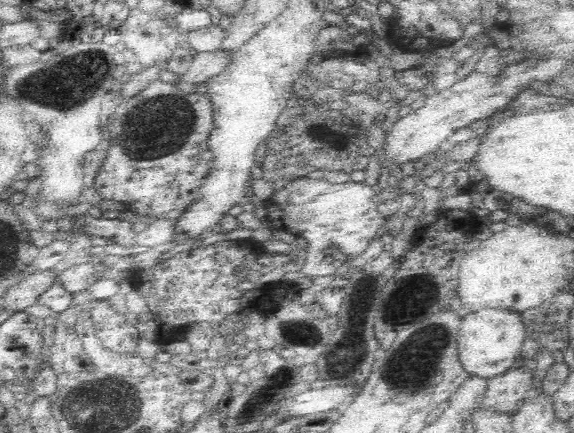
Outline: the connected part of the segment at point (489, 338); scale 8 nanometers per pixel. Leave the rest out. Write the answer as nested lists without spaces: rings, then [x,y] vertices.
[[[478,308],[468,313],[462,321],[458,335],[458,355],[466,372],[485,378],[508,371],[520,362],[520,351],[526,337],[526,324],[520,312],[510,309]]]

